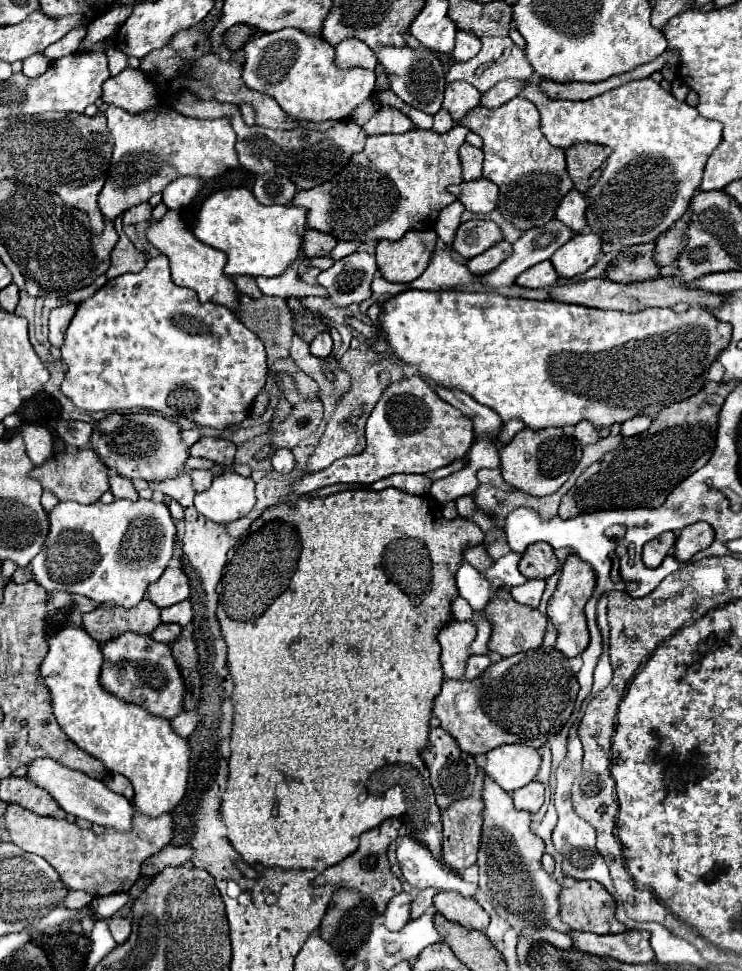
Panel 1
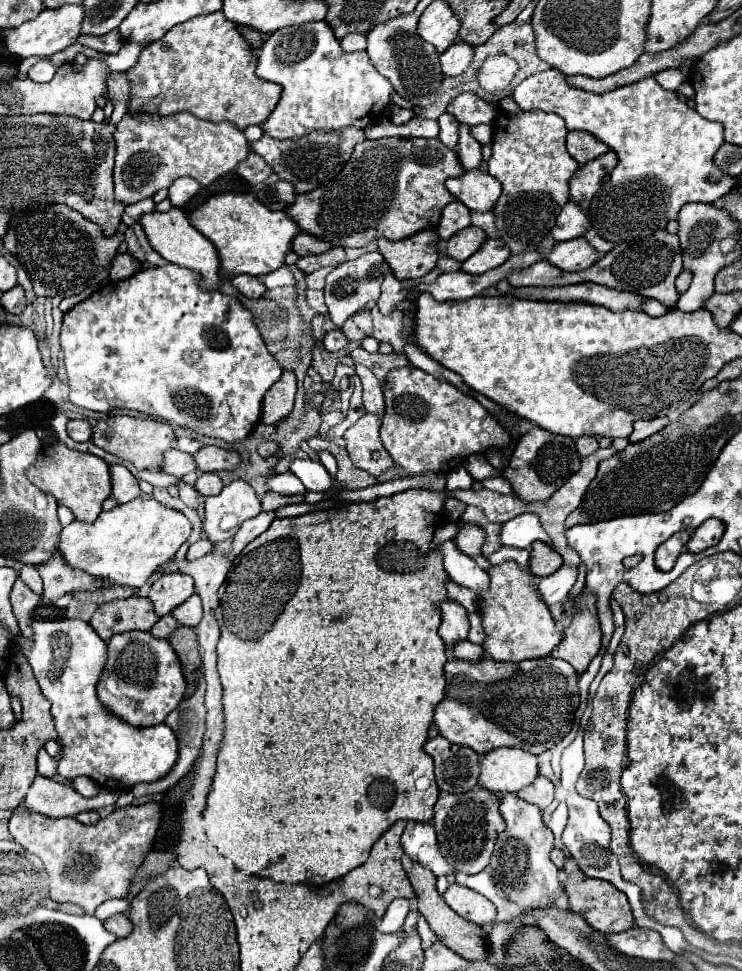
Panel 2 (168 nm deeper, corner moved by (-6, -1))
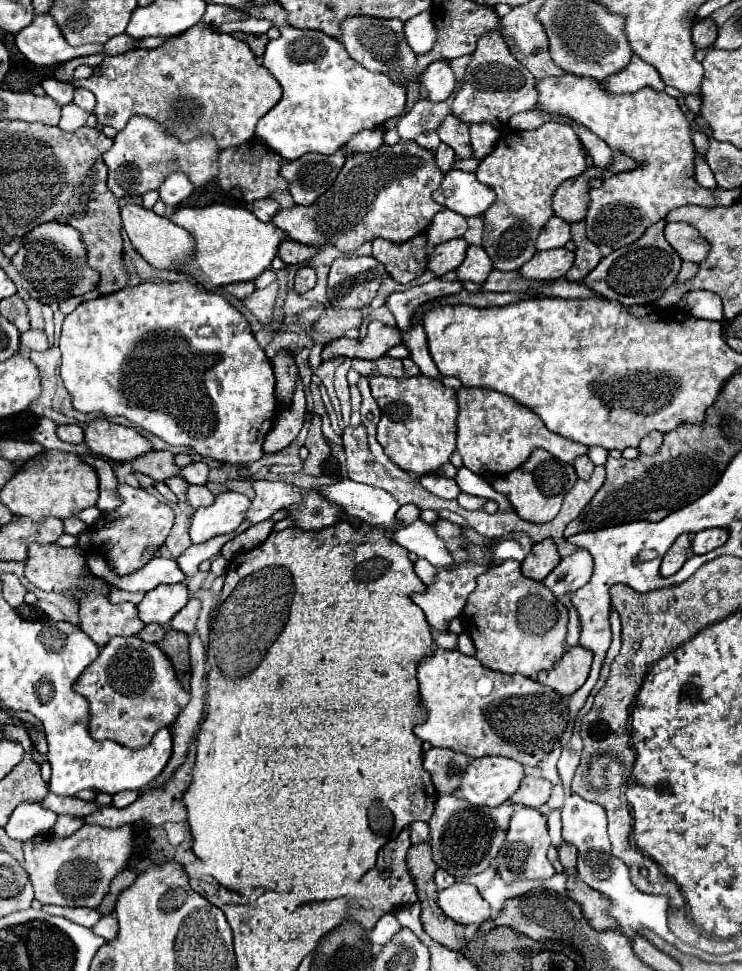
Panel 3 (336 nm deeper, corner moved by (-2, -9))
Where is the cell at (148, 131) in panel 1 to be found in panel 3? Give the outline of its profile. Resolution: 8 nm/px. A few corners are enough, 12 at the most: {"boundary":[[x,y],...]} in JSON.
{"boundary":[[131,117],[103,153],[119,199],[159,189],[173,171],[217,177],[211,135],[191,143]]}

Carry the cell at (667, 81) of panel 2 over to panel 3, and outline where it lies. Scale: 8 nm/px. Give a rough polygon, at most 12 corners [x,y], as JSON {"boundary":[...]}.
{"boundary":[[641,57],[607,77],[611,95],[629,95],[643,87],[663,91],[659,71]]}

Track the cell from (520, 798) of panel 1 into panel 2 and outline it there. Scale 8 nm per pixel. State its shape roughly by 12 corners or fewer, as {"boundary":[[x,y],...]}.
{"boundary":[[539,775],[517,795],[539,809],[553,801],[553,783]]}

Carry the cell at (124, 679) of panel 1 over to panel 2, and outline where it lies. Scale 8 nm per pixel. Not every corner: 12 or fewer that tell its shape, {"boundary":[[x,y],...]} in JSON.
{"boundary":[[113,635],[99,701],[163,723],[187,689],[169,641]]}

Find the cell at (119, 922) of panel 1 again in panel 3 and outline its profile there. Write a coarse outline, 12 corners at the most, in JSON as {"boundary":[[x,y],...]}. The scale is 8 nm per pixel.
{"boundary":[[103,915],[93,927],[93,933],[105,941],[117,937],[117,919]]}

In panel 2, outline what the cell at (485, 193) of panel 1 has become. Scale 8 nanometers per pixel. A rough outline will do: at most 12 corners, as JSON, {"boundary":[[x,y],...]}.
{"boundary":[[481,169],[449,179],[471,211],[491,211],[501,183]]}

